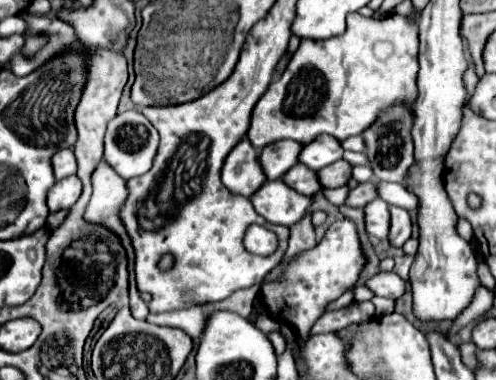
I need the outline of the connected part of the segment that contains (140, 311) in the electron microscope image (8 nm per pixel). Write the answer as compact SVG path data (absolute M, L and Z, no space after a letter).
M129 271L129 303L131 303L131 313L133 317L137 319L145 319L149 309L147 309L147 303L139 297L139 291L135 287L135 275L133 271Z

